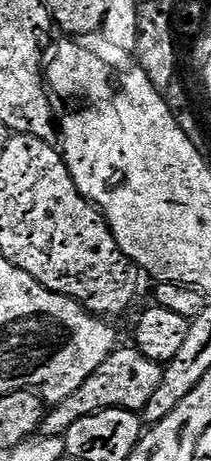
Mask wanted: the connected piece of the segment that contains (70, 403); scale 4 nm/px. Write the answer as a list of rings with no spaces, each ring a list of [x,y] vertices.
[[[135,345],[123,347],[113,351],[110,357],[106,357],[106,361],[102,361],[102,365],[98,365],[98,369],[94,369],[94,373],[90,373],[90,377],[86,377],[86,381],[82,381],[82,389],[78,389],[78,393],[55,404],[45,414],[38,430],[43,438],[62,437],[68,432],[70,425],[74,425],[74,421],[99,411],[109,411],[117,407],[123,411],[143,412],[146,401],[154,397],[154,389],[158,389],[162,381],[164,367],[150,361],[150,357],[143,355]]]

